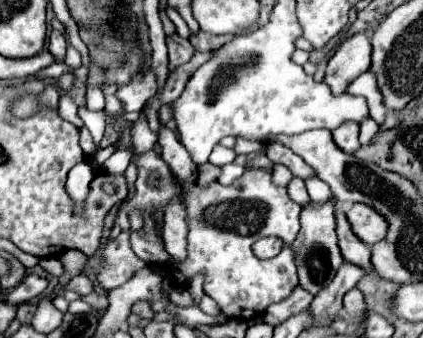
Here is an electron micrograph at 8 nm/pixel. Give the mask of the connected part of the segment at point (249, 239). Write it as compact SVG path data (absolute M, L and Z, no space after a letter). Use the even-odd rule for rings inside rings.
M155 150L137 154L133 162L137 166L135 196L119 208L117 222L121 230L131 230L127 218L131 208L137 206L145 212L145 218L147 212L153 218L153 212L163 212L169 206L169 202L175 198L177 188L183 192L181 202L185 204L187 210L185 220L189 226L187 258L183 262L171 258L171 254L165 250L163 236L149 234L149 226L143 228L143 234L131 232L129 236L131 248L141 260L145 260L147 264L163 264L165 268L169 268L175 286L179 288L189 286L197 274L203 274L205 294L219 304L221 312L227 314L227 318L251 320L255 316L261 316L269 304L279 302L291 294L291 290L297 286L297 268L289 244L295 240L295 234L299 232L301 206L289 198L287 188L279 188L271 182L271 174L267 170L247 168L245 174L229 186L209 182L205 188L201 188L197 182L193 184L177 182L171 168L163 162L163 158ZM151 168L163 168L163 186L157 190L151 190L145 184ZM263 236L279 236L285 244L283 250L271 260L259 260L251 252L251 246Z

